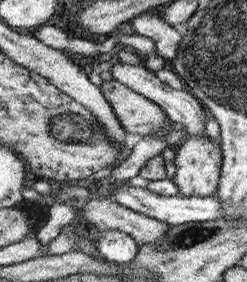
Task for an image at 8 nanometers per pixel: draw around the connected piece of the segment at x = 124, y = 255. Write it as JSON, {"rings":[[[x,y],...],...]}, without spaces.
{"rings":[[[94,230],[92,234],[98,251],[108,261],[131,265],[133,259],[138,255],[137,242],[126,233],[112,230],[97,232]]]}

